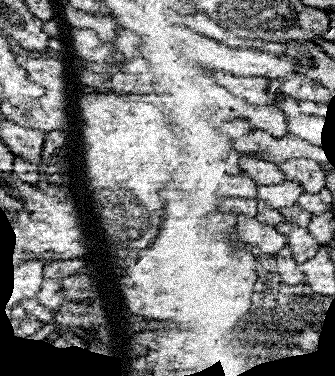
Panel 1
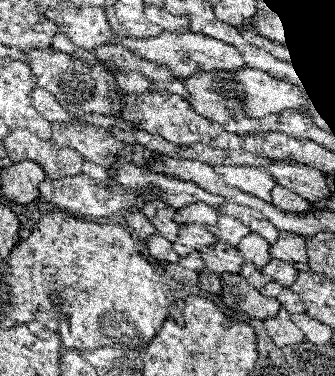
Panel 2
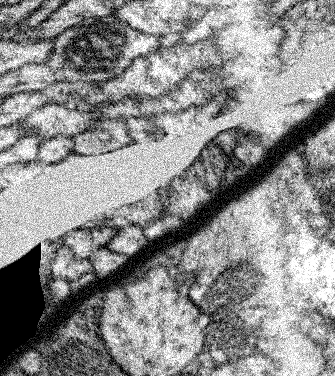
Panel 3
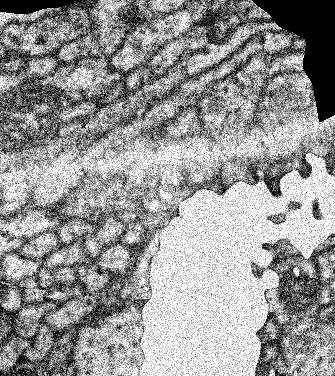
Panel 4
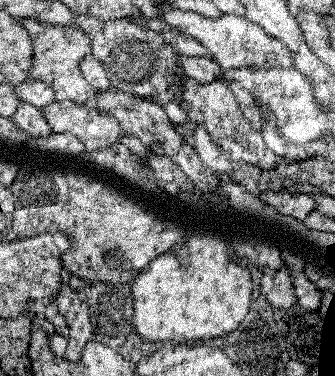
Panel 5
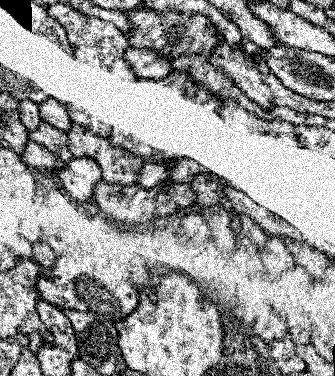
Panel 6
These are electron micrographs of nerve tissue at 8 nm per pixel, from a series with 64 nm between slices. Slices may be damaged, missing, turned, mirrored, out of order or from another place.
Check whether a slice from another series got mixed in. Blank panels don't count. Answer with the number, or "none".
none

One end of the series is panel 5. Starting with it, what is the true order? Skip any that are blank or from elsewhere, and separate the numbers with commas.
5, 2, 6, 3, 4, 1

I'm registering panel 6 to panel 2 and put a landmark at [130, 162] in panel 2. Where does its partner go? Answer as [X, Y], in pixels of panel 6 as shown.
[187, 163]

